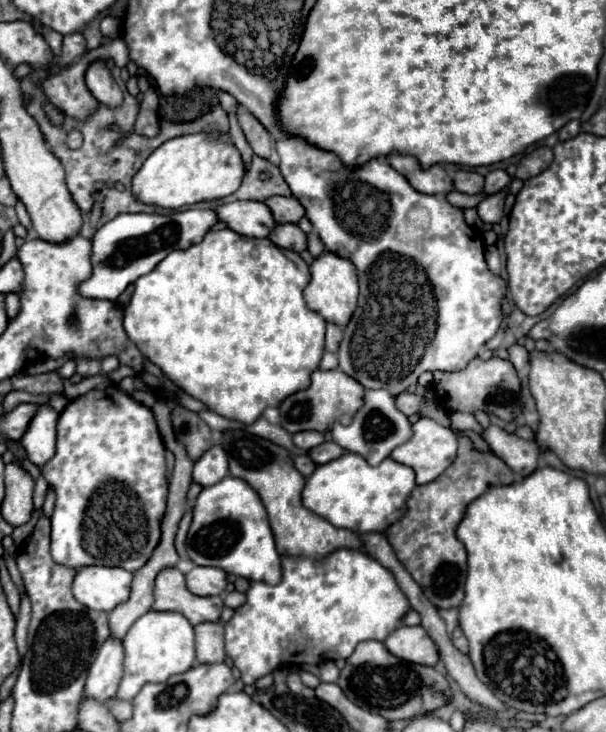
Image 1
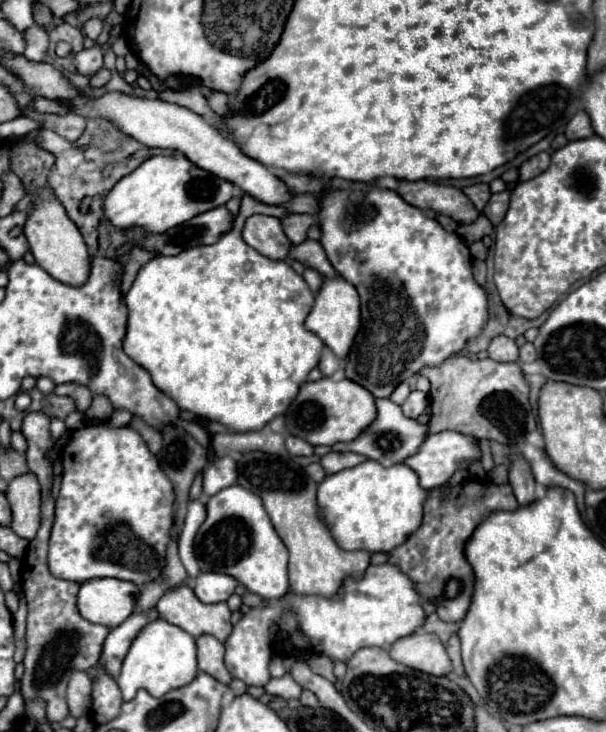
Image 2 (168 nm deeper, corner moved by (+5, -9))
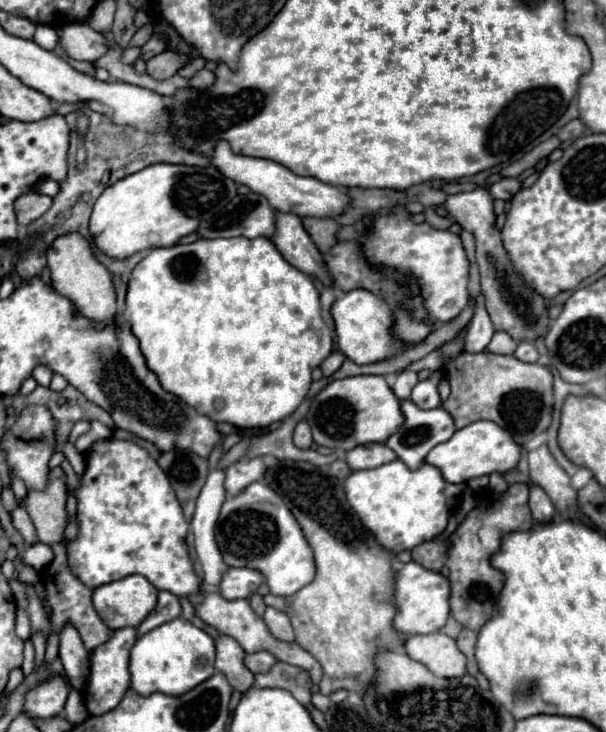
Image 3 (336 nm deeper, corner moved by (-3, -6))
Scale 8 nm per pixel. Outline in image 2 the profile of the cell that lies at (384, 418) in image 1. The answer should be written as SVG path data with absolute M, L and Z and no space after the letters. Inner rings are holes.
M376 399L376 409L378 409L376 419L366 429L362 429L362 433L354 441L350 441L350 443L336 443L336 445L332 445L332 451L360 453L360 455L364 455L368 459L378 461L384 467L402 463L408 455L414 455L418 451L420 443L424 441L424 435L428 435L426 425L418 423L416 419L404 417L400 407L396 403L392 403L390 399Z

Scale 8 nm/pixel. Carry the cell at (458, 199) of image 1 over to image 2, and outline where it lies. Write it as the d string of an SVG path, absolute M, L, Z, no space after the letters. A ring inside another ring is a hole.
M510 191L494 193L486 203L486 207L482 209L482 213L492 221L492 225L498 225L508 211L508 203L510 203Z

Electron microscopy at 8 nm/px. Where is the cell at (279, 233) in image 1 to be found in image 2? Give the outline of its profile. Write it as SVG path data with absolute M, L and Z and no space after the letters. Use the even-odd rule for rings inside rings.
M308 239L308 241L300 243L300 245L294 245L290 249L288 259L296 259L300 263L306 263L306 265L318 269L324 277L336 277L338 275L334 271L334 267L330 265L330 261L326 259L326 253L324 253L324 249L322 249L322 245L318 241Z

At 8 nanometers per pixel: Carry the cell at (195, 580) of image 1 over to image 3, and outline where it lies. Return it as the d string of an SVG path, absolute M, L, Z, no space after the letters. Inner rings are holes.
M230 568L220 582L220 592L228 600L250 598L262 584L262 574L252 568Z

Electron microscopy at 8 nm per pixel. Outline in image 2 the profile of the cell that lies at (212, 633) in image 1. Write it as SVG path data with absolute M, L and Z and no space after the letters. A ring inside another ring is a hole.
M200 635L196 639L196 647L198 647L198 669L222 683L230 683L232 677L224 665L224 645L212 635Z

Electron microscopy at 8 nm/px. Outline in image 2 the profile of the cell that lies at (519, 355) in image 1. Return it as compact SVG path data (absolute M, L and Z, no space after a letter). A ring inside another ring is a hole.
M498 335L490 347L488 347L488 355L494 361L504 361L504 363L514 363L518 361L518 347L512 339L508 339L506 335Z

